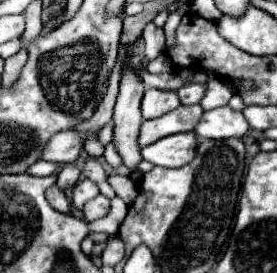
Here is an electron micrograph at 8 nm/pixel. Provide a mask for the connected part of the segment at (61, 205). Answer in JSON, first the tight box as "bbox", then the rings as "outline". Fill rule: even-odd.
{"bbox":[46,186,70,214],"outline":[[[52,186],[52,188],[46,190],[46,200],[48,200],[50,206],[56,208],[58,212],[70,214],[70,202],[68,202],[68,198],[64,196],[64,192],[58,190],[58,186]]]}

